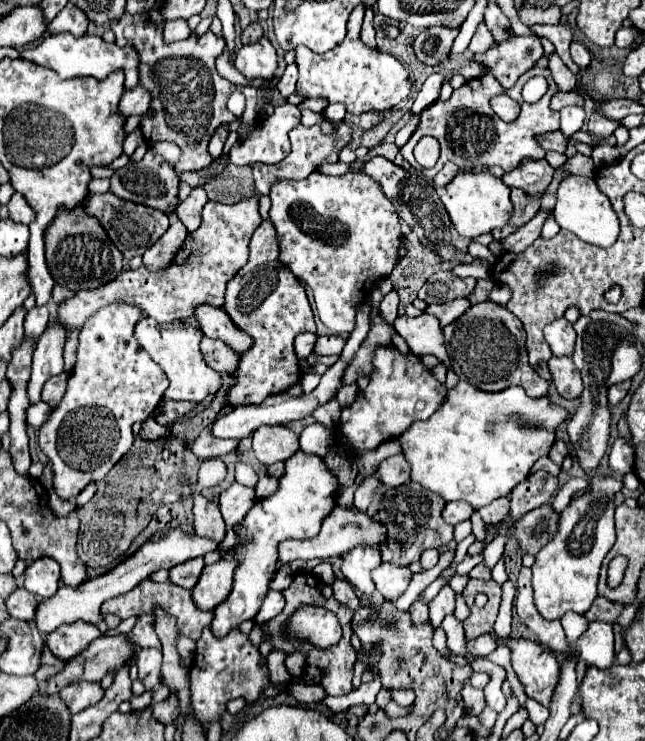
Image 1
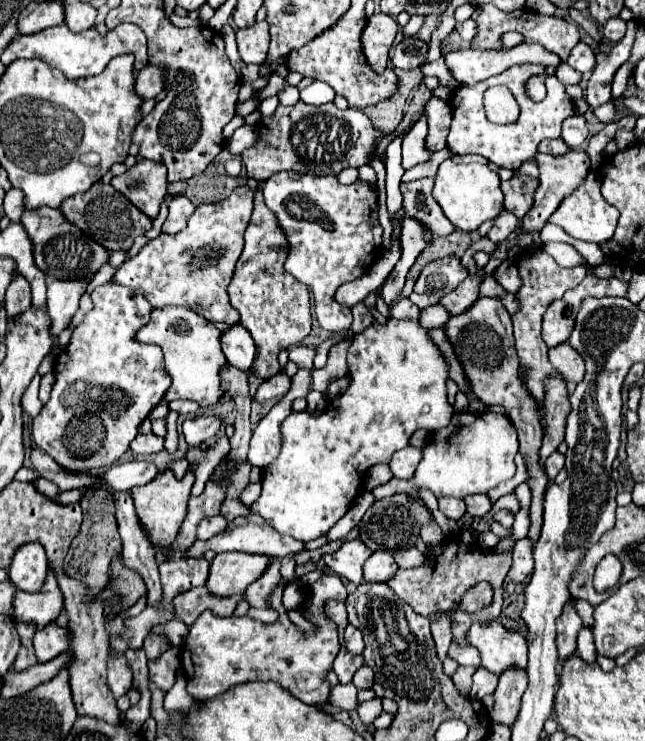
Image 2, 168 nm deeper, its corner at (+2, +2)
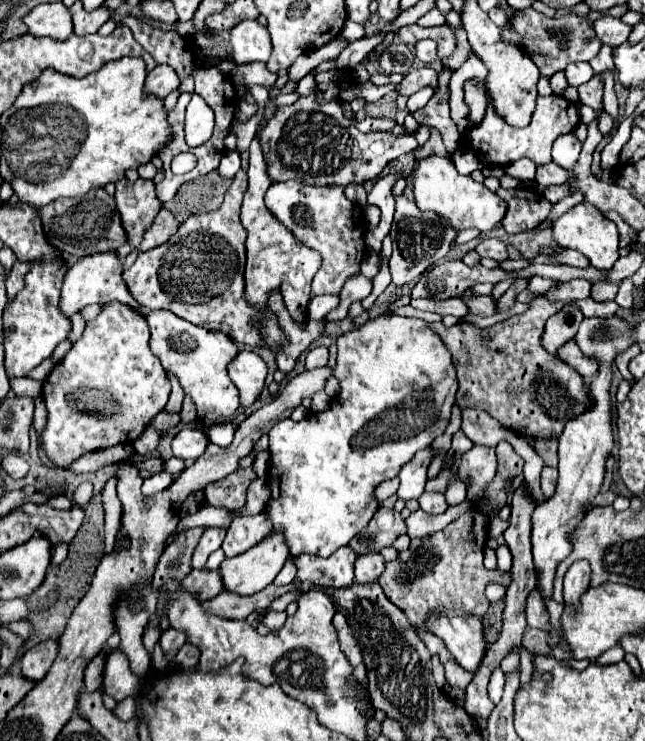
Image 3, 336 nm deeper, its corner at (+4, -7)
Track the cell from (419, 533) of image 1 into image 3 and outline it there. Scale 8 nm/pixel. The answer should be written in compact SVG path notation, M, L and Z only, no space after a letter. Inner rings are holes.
M380 507L370 523L350 541L350 547L358 555L382 551L384 547L392 547L394 541L406 533L406 521L394 509Z

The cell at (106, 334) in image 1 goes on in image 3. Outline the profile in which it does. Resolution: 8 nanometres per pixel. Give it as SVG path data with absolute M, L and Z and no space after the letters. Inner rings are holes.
M118 301L102 303L100 315L94 321L88 321L84 335L72 345L66 357L54 365L52 373L42 385L48 421L40 441L52 465L66 469L86 453L130 443L132 437L140 437L156 413L164 409L170 397L170 381L164 367L158 363L158 357L150 351L148 339L148 323L140 311Z

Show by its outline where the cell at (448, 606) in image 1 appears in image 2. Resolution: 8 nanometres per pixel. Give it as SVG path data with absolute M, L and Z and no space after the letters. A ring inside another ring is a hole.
M440 618L440 622L432 622L432 638L434 638L434 644L436 644L438 658L444 660L446 652L448 652L448 646L452 642L452 632L450 632L448 618Z

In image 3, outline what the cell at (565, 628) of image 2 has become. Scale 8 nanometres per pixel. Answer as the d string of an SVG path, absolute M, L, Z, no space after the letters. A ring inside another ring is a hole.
M576 561L564 577L564 603L578 603L588 583L590 583L590 565L586 561Z

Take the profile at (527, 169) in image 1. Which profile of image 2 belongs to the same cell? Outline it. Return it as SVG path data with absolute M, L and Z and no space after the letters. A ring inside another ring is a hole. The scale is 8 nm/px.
M514 174L508 182L502 182L504 192L504 206L508 212L512 212L516 218L524 218L534 202L534 192L538 190L540 180Z

